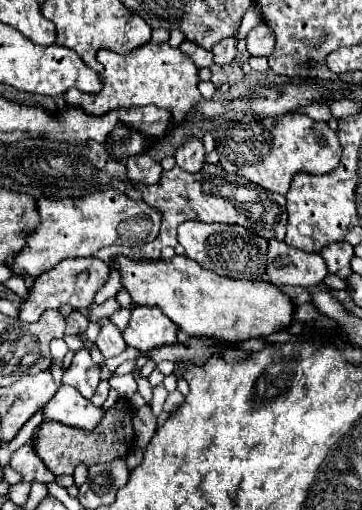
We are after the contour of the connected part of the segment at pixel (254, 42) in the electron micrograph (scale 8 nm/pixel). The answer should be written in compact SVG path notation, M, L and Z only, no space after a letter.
M259 23L257 29L251 29L245 39L247 39L247 51L251 57L269 57L273 53L275 37L265 23Z

